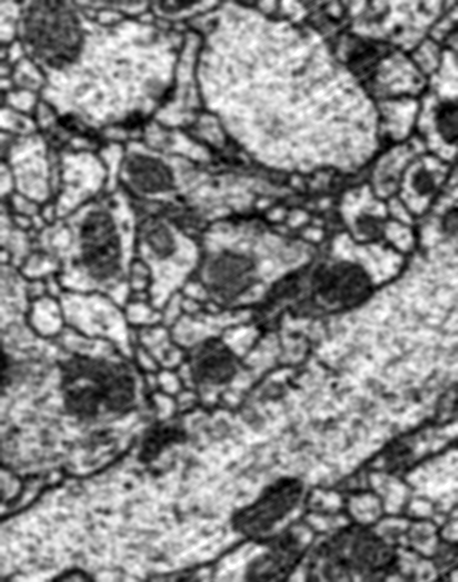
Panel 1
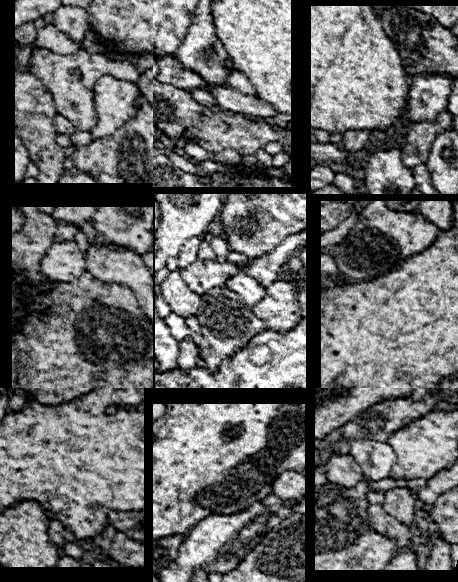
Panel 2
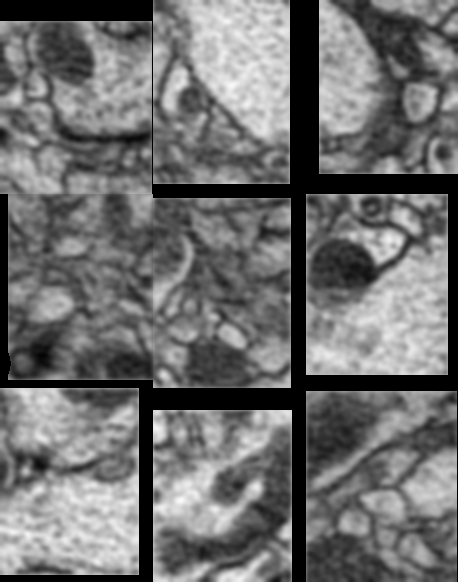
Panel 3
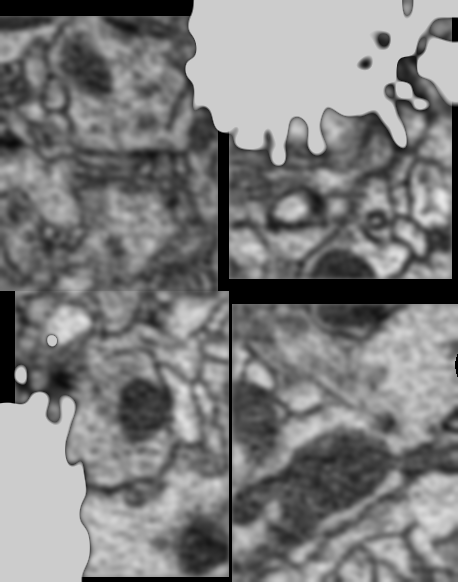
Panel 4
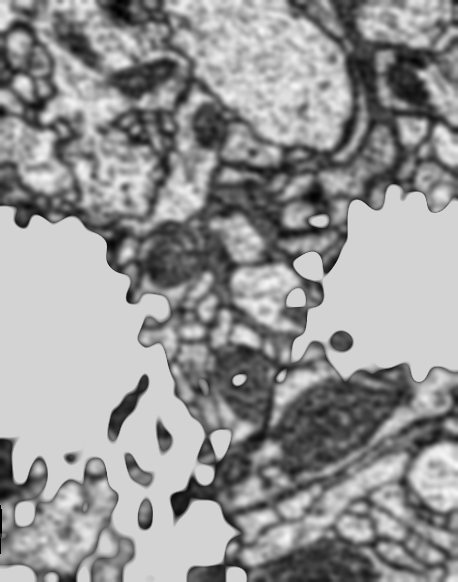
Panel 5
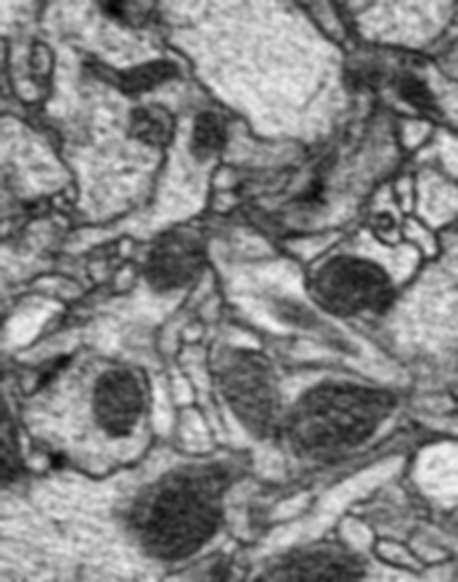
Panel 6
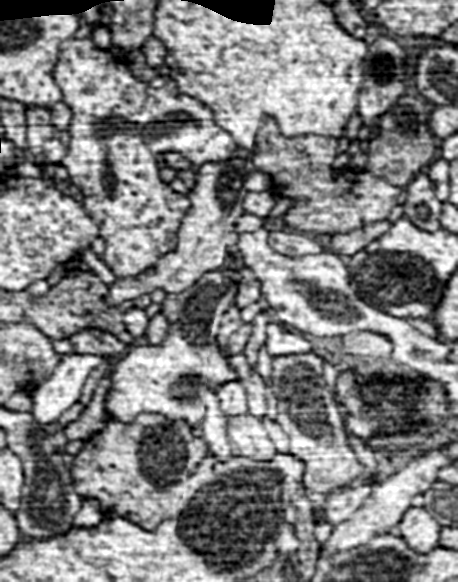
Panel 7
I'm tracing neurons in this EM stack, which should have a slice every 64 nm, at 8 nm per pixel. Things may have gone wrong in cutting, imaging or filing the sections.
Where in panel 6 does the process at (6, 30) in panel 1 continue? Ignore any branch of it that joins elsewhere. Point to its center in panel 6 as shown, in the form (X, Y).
(20, 53)

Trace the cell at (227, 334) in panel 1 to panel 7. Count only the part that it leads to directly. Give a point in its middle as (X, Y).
(281, 343)

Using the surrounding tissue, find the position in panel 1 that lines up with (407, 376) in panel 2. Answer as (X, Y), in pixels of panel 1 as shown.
(412, 392)

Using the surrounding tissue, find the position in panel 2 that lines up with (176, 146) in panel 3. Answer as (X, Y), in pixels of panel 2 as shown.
(191, 100)

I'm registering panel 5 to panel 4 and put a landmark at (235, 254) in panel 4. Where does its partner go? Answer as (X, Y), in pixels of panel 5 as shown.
(225, 238)

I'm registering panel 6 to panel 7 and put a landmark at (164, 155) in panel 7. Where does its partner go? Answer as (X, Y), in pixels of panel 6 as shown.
(143, 105)

